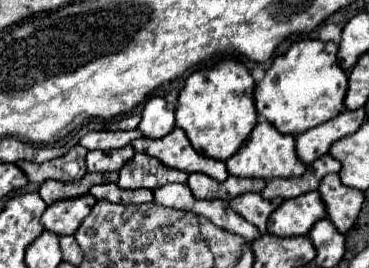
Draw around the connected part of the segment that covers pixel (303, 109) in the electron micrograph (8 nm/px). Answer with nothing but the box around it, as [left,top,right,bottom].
[255,39,347,135]

